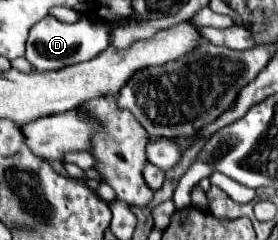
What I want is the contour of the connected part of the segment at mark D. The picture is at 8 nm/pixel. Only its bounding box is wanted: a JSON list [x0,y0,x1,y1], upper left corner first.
[26,16,110,72]

